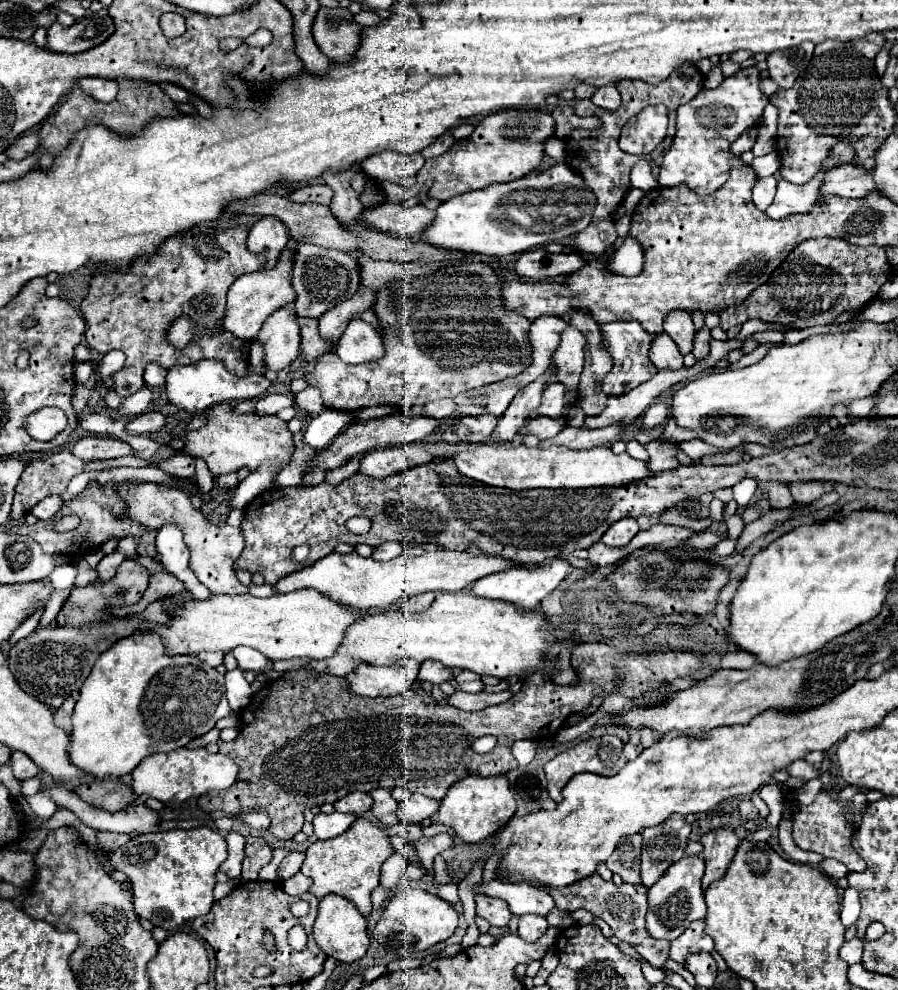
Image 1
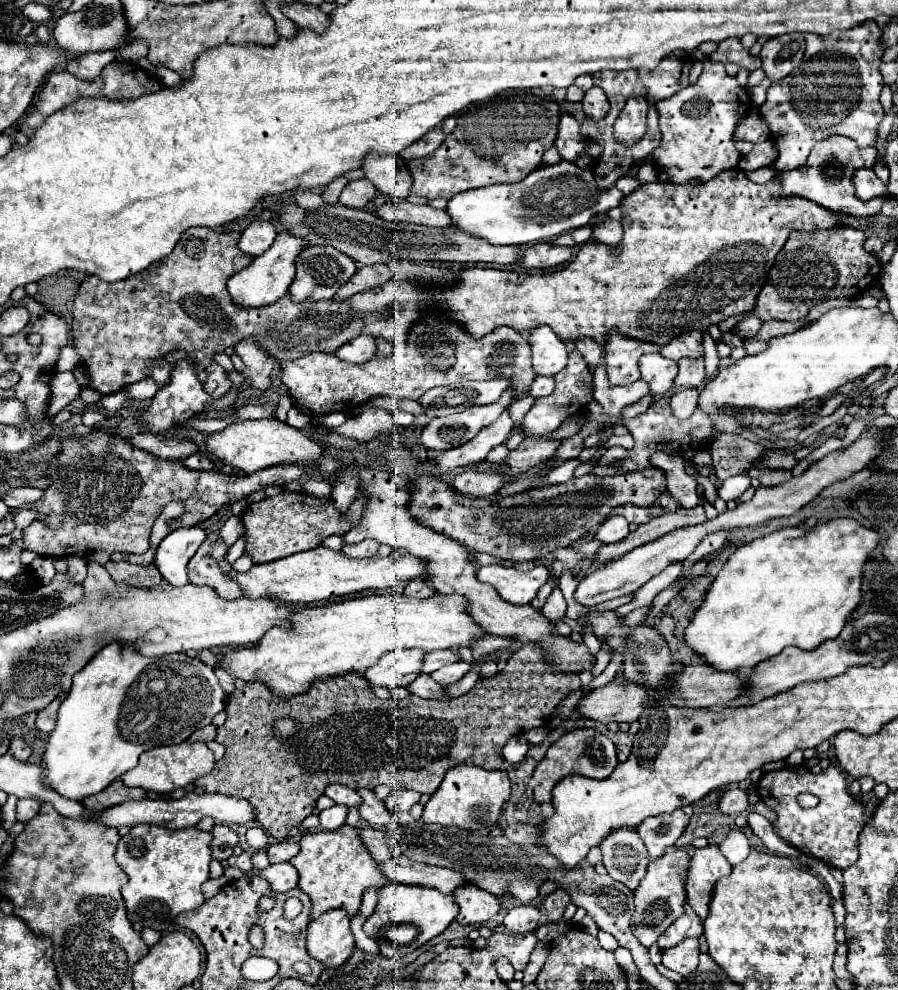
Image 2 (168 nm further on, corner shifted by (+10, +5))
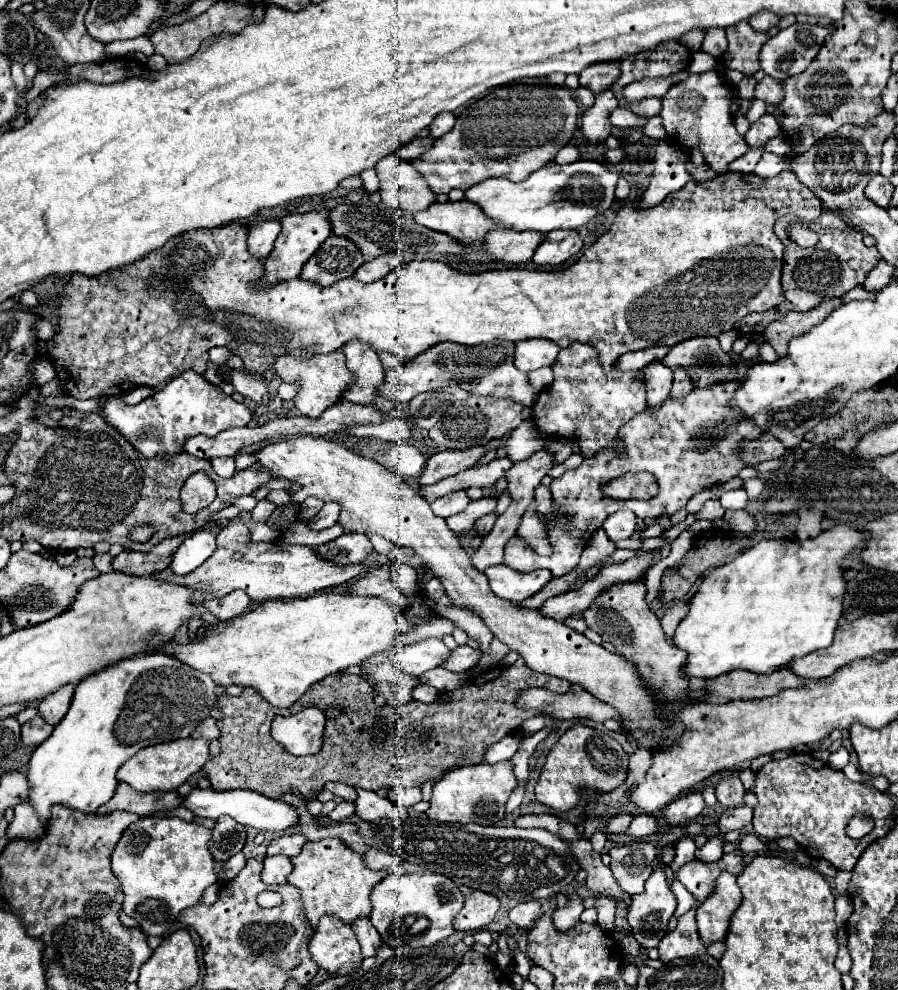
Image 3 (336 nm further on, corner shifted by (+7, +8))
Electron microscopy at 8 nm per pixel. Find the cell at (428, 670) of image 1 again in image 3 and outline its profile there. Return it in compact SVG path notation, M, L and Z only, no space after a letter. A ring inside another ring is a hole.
M465 644L465 646L457 646L457 648L451 652L449 660L443 664L443 668L451 670L451 672L467 672L467 670L471 670L473 666L477 666L479 658L481 658L481 652L479 652L479 650L467 646L467 644Z

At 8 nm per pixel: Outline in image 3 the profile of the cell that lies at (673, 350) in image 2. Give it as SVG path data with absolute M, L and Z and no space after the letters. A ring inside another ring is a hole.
M691 338L679 342L663 358L667 368L683 368L691 376L693 386L711 386L723 380L729 380L729 366L733 358L729 352L723 352L717 338Z

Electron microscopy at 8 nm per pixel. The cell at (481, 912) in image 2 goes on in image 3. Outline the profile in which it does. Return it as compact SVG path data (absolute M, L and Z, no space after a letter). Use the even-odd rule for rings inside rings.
M461 886L461 892L465 898L465 904L461 912L455 916L453 928L459 932L471 932L471 930L481 930L487 924L491 924L491 920L495 918L499 910L499 900L493 894L473 890L467 886Z

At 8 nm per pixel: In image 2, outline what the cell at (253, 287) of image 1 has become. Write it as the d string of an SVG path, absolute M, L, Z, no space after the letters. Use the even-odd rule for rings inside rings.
M280 233L270 249L266 249L246 269L242 269L240 273L234 273L228 279L226 289L232 297L232 301L236 301L238 307L248 309L248 307L260 307L260 305L266 307L266 305L272 305L274 301L282 299L288 293L288 287L294 279L294 259L298 257L298 253L304 247L306 247L306 243L300 243L298 237L294 237L290 233Z

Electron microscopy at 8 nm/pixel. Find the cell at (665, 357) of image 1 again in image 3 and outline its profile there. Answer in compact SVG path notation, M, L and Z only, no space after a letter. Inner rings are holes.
M661 362L649 364L645 368L645 390L647 390L647 410L657 410L667 400L673 382L673 370Z

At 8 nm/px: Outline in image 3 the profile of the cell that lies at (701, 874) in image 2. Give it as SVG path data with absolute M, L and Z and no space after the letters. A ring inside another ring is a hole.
M723 872L717 880L715 892L697 910L697 926L703 946L709 946L713 942L723 942L727 936L731 916L743 900L743 894L735 880L737 878L733 874Z

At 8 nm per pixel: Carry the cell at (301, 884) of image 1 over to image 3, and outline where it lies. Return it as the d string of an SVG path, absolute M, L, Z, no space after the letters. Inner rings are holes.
M267 856L263 860L263 872L261 880L267 884L283 884L287 882L287 876L291 874L293 864L287 856Z

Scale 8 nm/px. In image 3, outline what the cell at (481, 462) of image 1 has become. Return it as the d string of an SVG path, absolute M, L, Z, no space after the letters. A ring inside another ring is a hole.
M457 490L457 492L451 492L443 498L439 498L437 502L431 504L431 510L435 512L435 516L441 516L441 518L447 518L447 516L453 516L457 512L461 512L471 500L467 498L467 492L465 490Z

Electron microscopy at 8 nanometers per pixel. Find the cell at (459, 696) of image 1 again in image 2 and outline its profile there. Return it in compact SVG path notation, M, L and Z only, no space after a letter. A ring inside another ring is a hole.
M420 675L414 683L408 685L412 695L424 697L424 699L438 699L438 701L450 701L450 697L446 695L446 689L440 687L430 675Z

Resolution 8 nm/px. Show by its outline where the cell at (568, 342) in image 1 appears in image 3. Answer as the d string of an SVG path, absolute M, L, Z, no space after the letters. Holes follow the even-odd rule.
M523 340L515 344L513 364L523 372L533 372L543 366L551 366L559 354L559 346L551 344L549 340Z

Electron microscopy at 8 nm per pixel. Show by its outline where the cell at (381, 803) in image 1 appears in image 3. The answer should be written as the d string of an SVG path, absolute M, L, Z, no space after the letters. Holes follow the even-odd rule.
M357 788L359 798L355 800L355 814L361 820L367 822L375 822L375 820L383 820L383 818L395 818L395 820L405 820L409 814L405 808L399 808L399 804L391 804L391 798L381 798L371 790L363 790Z

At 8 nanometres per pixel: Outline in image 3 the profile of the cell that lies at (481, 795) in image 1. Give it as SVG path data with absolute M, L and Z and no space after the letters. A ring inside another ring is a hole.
M497 762L497 764L473 764L473 766L461 766L451 772L447 772L437 784L433 784L433 794L427 808L427 818L437 822L449 822L449 824L481 824L491 826L505 818L505 804L509 800L509 794L517 786L517 778L513 774L513 762Z

